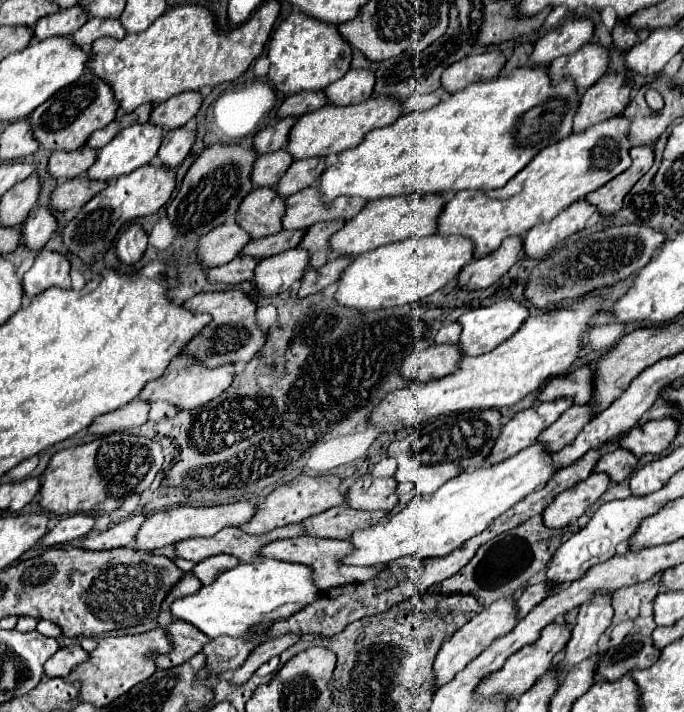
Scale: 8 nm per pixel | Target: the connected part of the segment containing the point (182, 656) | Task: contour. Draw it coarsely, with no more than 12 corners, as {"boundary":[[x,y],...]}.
{"boundary":[[171,623],[173,649],[151,653],[159,669],[189,661],[209,641],[193,625]]}

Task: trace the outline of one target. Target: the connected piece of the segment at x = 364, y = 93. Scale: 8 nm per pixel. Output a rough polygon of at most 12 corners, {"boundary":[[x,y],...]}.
{"boundary":[[351,69],[325,89],[329,103],[355,105],[371,97],[375,75]]}

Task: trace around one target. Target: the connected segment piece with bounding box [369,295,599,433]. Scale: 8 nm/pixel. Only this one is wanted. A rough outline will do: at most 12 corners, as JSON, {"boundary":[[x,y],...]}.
{"boundary":[[597,295],[529,317],[509,341],[369,413],[391,433],[515,405],[577,361]]}

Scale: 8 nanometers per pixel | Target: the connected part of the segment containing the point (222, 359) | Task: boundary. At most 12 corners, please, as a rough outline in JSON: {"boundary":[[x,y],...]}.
{"boundary":[[243,291],[185,301],[213,321],[183,353],[245,365],[267,341]]}

